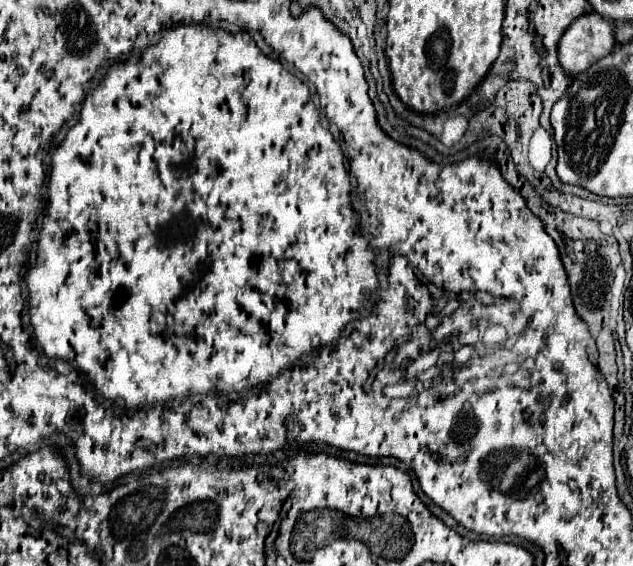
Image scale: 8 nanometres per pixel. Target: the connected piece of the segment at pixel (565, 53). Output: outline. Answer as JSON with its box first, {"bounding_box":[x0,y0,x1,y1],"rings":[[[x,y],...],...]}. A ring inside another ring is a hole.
{"bounding_box":[559,13,615,75],"rings":[[[597,13],[575,19],[559,41],[559,63],[563,69],[569,75],[577,75],[605,57],[615,45],[613,27],[613,21],[603,19]]]}

